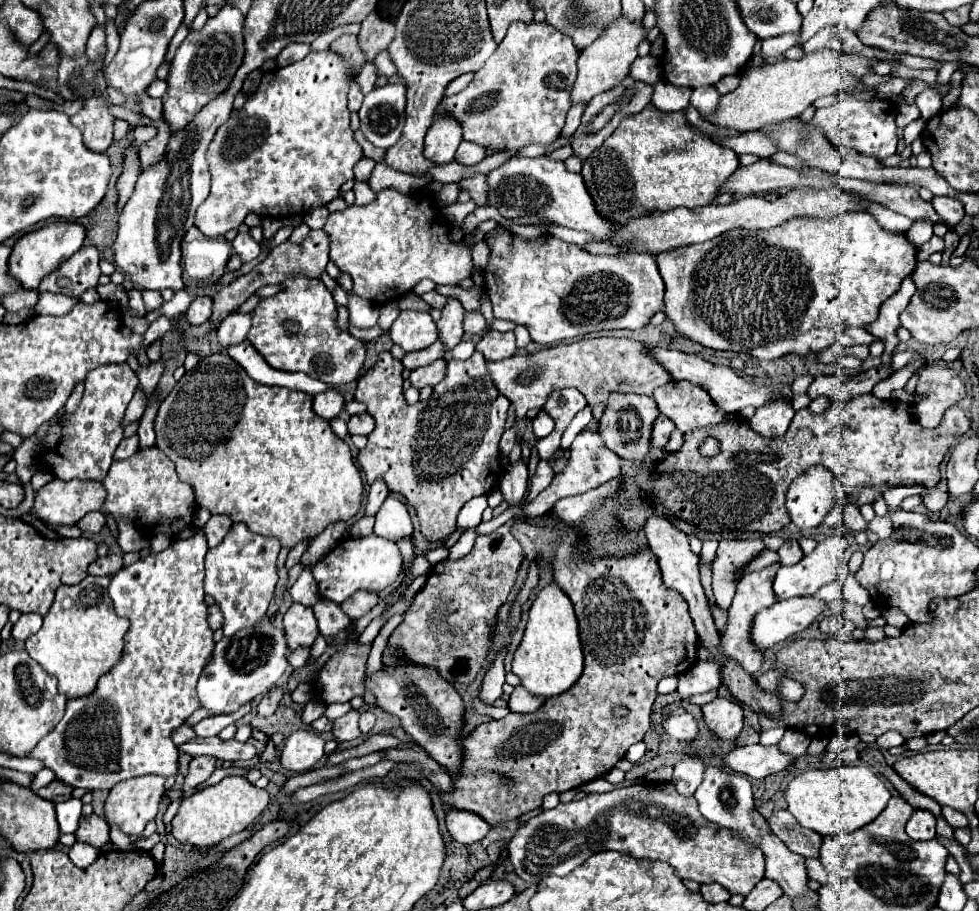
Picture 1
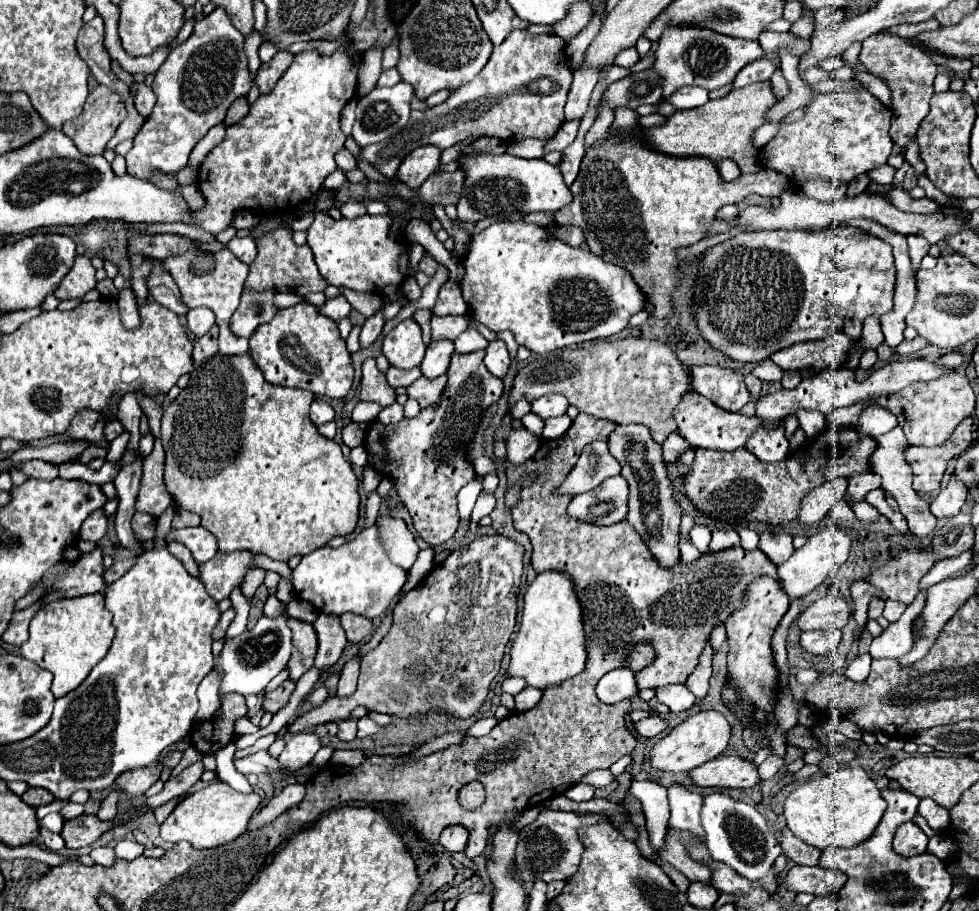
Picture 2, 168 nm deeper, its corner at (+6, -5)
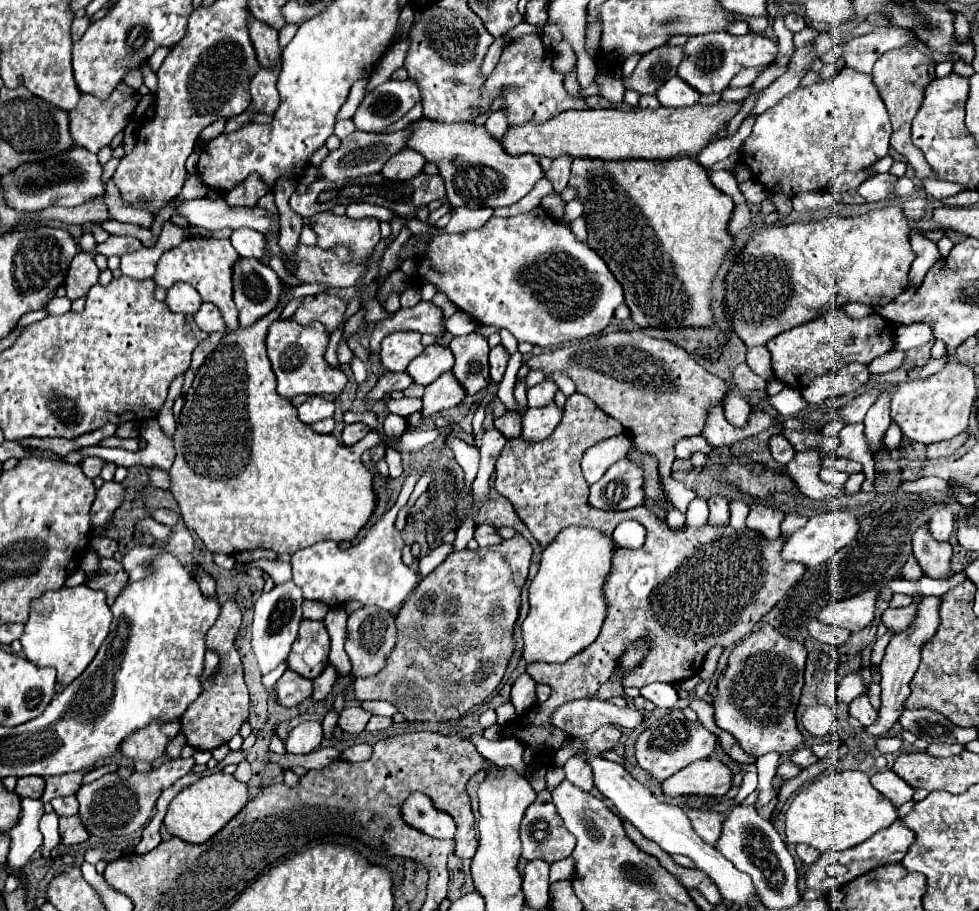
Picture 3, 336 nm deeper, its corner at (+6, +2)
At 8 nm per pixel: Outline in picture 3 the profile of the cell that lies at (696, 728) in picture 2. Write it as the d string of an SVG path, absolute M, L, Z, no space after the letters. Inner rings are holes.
M671 711L665 717L657 719L635 741L635 757L641 769L651 773L653 779L665 781L667 777L675 775L679 769L687 767L693 761L707 759L717 745L717 737L709 733L699 721L689 721L681 711Z

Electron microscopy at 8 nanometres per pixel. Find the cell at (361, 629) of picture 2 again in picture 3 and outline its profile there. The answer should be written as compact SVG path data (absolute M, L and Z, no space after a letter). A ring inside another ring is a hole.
M361 607L349 615L347 621L347 641L345 641L345 651L351 659L351 679L357 677L373 677L377 675L383 667L387 657L397 645L397 627L395 627L395 615L385 609L377 607Z

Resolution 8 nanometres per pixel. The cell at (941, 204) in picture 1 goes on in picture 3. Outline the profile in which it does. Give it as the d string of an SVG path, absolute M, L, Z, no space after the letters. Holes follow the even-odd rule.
M889 173L873 175L865 183L859 185L857 193L865 201L887 201L887 199L895 199L895 195L891 195L891 189L893 189L895 181L897 181L897 177L893 177Z

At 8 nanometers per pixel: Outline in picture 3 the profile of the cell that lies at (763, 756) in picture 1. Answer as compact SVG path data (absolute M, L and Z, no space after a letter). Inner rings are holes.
M717 759L695 761L661 783L667 797L723 797L731 789L731 771Z

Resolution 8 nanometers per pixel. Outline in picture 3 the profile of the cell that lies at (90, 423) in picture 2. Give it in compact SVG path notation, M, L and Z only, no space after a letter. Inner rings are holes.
M149 469L149 479L151 479L151 485L153 487L159 487L159 489L163 489L163 491L169 491L171 489L171 477L169 477L169 473L165 473L165 471L161 471L161 469Z

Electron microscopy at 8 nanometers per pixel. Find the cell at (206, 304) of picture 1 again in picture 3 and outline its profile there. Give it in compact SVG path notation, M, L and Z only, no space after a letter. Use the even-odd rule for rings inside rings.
M203 303L201 305L201 309L195 315L195 323L205 333L215 333L215 331L225 333L227 331L227 325L221 317L221 311L213 303Z

